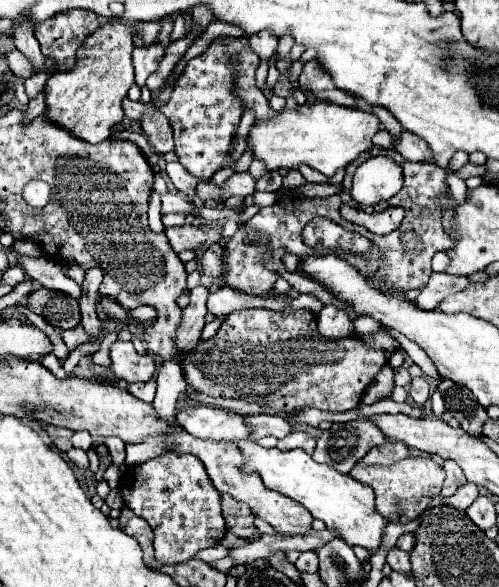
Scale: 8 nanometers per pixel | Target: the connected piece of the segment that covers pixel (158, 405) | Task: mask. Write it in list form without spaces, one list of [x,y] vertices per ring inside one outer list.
[[[165,360],[157,374],[157,396],[153,400],[153,408],[161,420],[169,426],[175,426],[177,400],[185,392],[187,382],[183,378],[181,366],[175,360]]]

